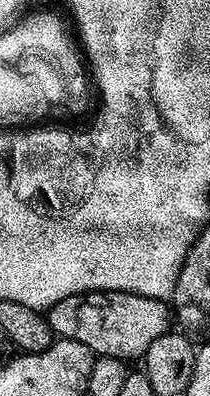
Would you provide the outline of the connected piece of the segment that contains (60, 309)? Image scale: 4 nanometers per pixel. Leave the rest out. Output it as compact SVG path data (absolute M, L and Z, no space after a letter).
M83 292L67 296L46 312L48 325L61 340L82 342L96 356L109 356L125 362L143 357L150 342L170 328L170 308L165 301L133 292Z

